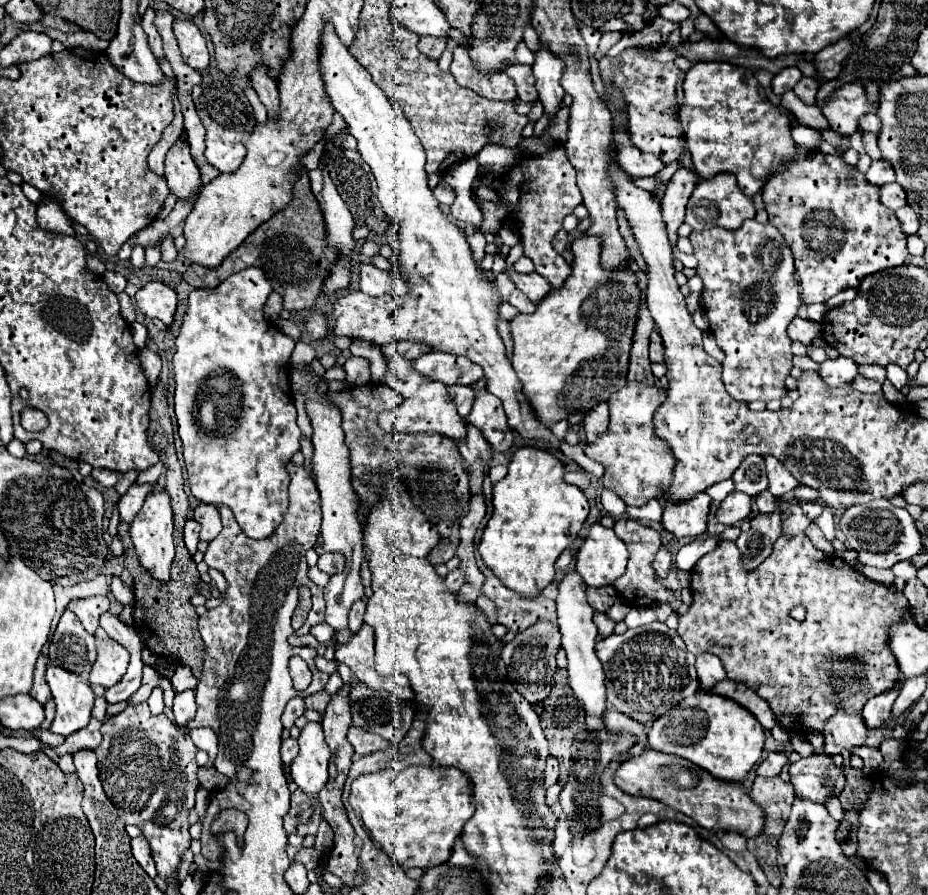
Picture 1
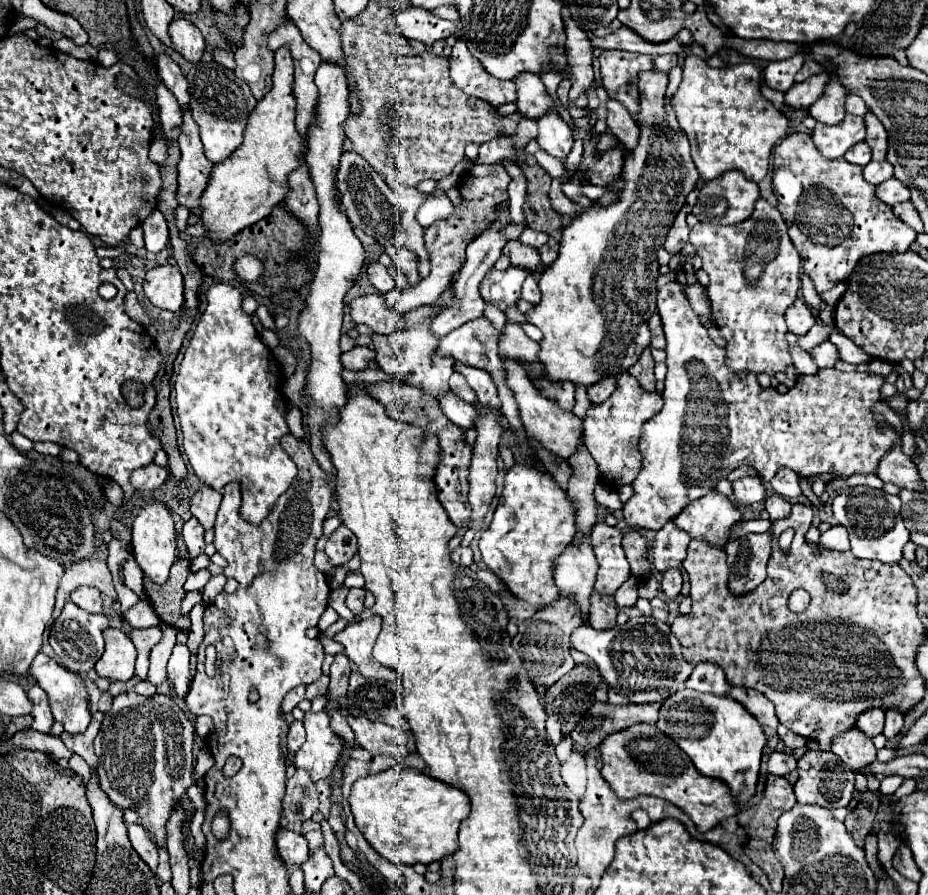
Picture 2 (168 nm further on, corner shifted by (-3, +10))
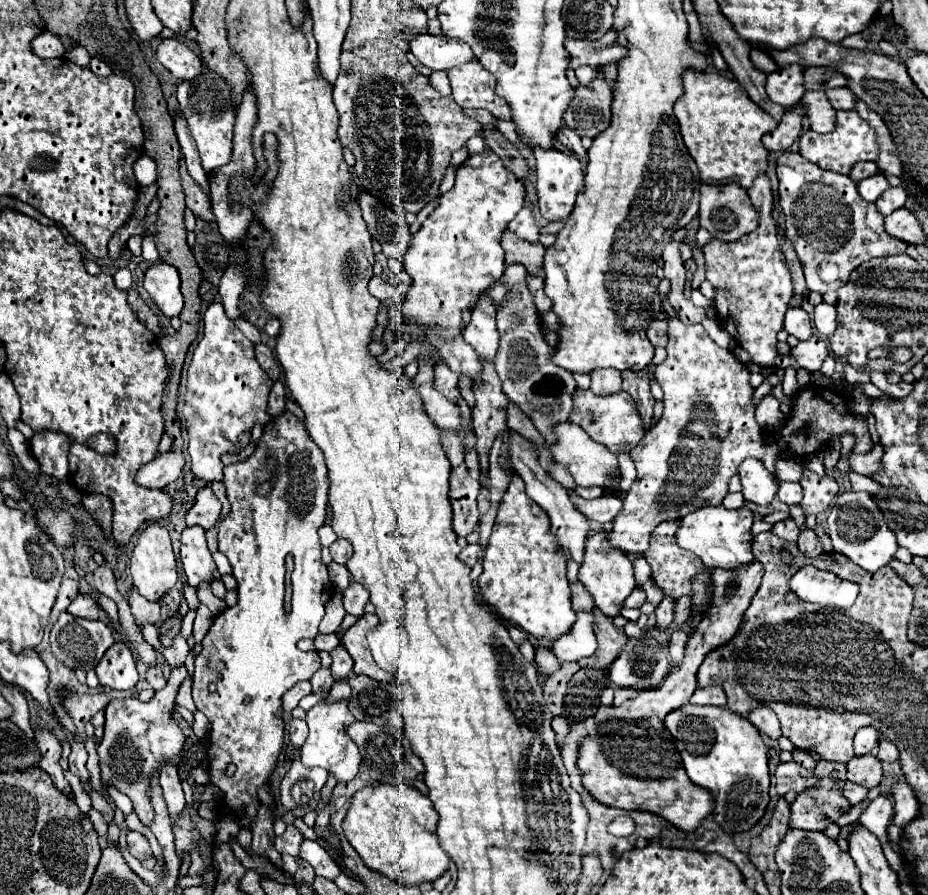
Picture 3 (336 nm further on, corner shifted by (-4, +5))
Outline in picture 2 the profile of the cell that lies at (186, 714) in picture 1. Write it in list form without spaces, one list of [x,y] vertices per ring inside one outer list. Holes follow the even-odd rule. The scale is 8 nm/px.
[[[177,644],[167,664],[167,676],[173,684],[173,690],[179,698],[185,698],[191,688],[191,674],[189,674],[189,650],[185,644]]]

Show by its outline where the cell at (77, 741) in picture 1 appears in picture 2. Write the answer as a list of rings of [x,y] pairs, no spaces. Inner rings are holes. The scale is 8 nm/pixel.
[[[95,712],[95,714],[93,714],[93,720],[91,720],[91,724],[89,724],[89,728],[87,728],[83,734],[75,734],[75,736],[73,736],[73,734],[67,734],[67,732],[61,734],[63,744],[65,744],[71,752],[83,756],[85,762],[87,762],[93,770],[97,768],[97,758],[95,758],[95,752],[93,752],[93,740],[95,740],[95,736],[97,736],[97,732],[99,732],[99,728],[101,728],[101,720],[103,720],[103,712]]]

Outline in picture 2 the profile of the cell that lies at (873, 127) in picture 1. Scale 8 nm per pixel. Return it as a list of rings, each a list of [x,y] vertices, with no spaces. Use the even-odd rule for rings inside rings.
[[[849,94],[849,96],[847,96],[845,110],[847,110],[849,114],[855,114],[855,116],[865,116],[865,114],[867,114],[867,106],[865,106],[863,98],[859,98],[859,96],[855,96],[855,94]]]

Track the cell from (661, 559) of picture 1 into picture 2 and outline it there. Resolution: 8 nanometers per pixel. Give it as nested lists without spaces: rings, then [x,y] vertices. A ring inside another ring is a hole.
[[[665,570],[663,574],[661,574],[661,590],[663,590],[663,594],[669,598],[669,600],[673,600],[673,598],[677,598],[677,594],[681,592],[681,572],[679,570]]]

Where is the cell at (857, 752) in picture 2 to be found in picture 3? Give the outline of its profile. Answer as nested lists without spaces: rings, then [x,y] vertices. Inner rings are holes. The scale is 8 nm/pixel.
[[[862,755],[848,761],[848,779],[862,787],[874,789],[882,783],[882,767],[874,755]]]

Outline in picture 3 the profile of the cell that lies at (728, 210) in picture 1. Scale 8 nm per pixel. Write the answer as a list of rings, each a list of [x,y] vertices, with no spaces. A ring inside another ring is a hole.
[[[738,183],[702,185],[700,187],[700,213],[698,213],[698,217],[700,217],[700,227],[710,231],[712,237],[716,237],[724,243],[734,243],[758,227],[758,211],[750,203],[746,189],[742,189]]]

